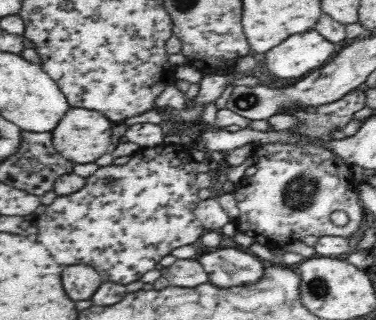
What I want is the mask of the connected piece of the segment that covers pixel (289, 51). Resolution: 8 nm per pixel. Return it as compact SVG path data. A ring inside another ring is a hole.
M318 30L296 33L272 47L264 55L266 67L276 77L298 79L321 68L334 55L334 44Z

